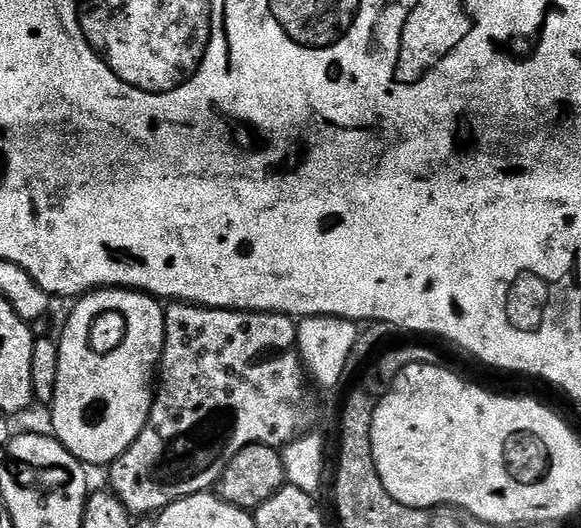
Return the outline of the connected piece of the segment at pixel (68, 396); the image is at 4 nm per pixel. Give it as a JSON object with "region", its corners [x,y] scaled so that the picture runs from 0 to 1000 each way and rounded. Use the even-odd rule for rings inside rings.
{"region":[[[177,544],[141,557],[126,572],[127,587],[98,640],[103,665],[103,703],[96,710],[93,765],[84,769],[91,826],[150,884],[188,883],[248,816],[258,773],[265,767],[269,708],[275,699],[279,659],[286,648],[281,572],[256,555],[239,555],[208,544]]]}

